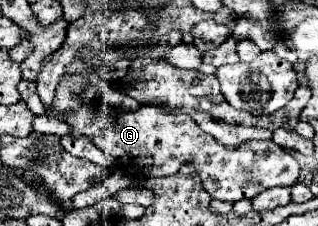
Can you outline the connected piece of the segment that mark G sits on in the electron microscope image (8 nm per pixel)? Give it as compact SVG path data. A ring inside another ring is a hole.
M64 75L54 93L52 113L54 113L54 117L58 117L70 125L72 137L84 135L84 137L92 139L94 145L98 149L102 149L106 155L110 155L110 159L114 159L114 163L120 165L122 171L130 177L140 177L140 179L166 177L166 175L174 175L174 171L178 171L178 167L182 167L182 163L194 163L204 189L210 193L212 199L220 199L220 201L240 201L242 197L252 199L254 195L258 195L270 187L292 187L298 181L300 165L286 149L276 149L272 153L264 151L262 155L246 153L246 145L270 143L270 141L248 141L238 147L228 147L228 145L218 143L212 135L204 133L190 115L172 115L172 113L164 113L164 111L160 111L156 107L148 107L148 105L142 105L138 111L126 111L126 109L120 110L120 107L112 107L112 105L104 103L102 99L86 101L84 99L86 85L88 85L88 81L82 75Z

